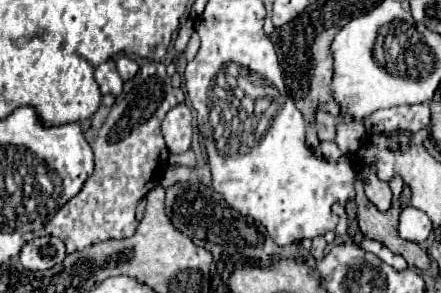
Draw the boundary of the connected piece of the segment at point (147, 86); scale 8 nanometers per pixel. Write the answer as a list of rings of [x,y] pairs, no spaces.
[[[150,62],[136,72],[136,78],[124,82],[124,92],[116,98],[102,128],[86,130],[86,140],[94,150],[94,174],[80,194],[68,200],[46,224],[50,236],[66,244],[66,252],[78,252],[108,238],[130,238],[138,228],[138,202],[160,184],[168,168],[168,148],[160,134],[164,116],[178,104],[184,104],[184,92],[172,88],[166,66]]]

